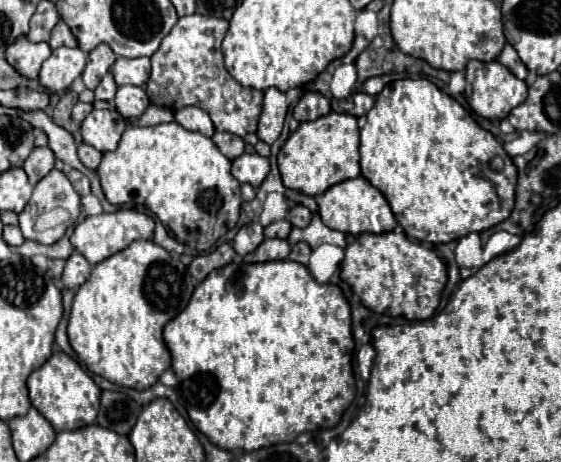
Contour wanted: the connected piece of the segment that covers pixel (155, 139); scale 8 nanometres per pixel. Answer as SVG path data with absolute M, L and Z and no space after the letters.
M177 122L129 126L117 150L105 152L97 168L105 198L113 206L135 204L155 214L177 242L203 252L235 228L241 212L241 184L231 174L231 162L211 138L185 130Z

